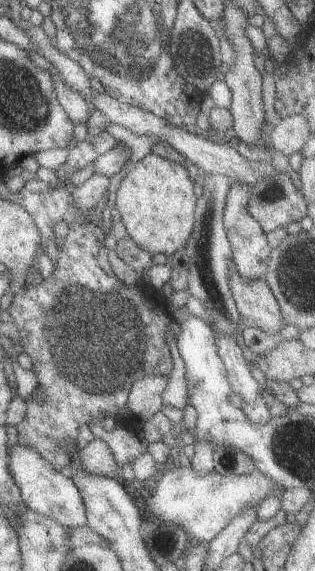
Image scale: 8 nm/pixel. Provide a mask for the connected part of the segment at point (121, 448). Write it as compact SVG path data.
M94 422L89 424L92 434L96 439L102 439L106 444L114 460L118 462L118 466L131 463L135 458L146 453L146 442L140 440L140 436L136 432L131 432L123 426L118 426L114 430L104 430L101 425Z

